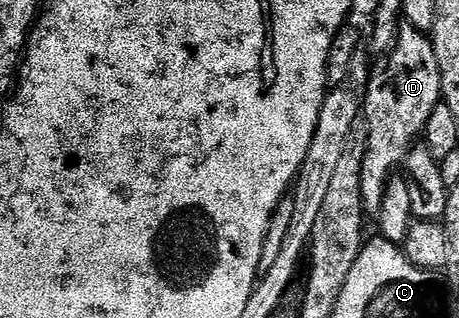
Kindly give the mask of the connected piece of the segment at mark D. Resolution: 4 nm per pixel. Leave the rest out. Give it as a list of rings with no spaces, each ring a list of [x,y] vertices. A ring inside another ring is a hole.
[[[409,24],[399,25],[393,49],[386,59],[386,70],[375,69],[371,73],[364,99],[368,136],[360,184],[362,208],[370,216],[377,215],[382,207],[386,185],[397,171],[394,169],[405,163],[411,148],[423,137],[428,118],[443,101],[442,73],[429,33]]]

